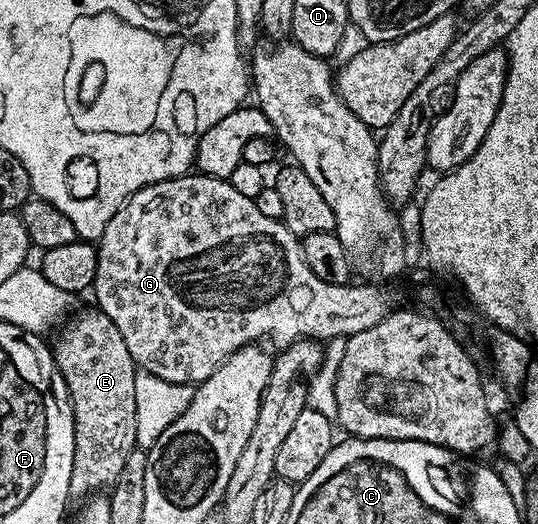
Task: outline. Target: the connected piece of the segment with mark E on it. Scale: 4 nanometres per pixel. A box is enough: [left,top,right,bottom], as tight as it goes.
[51,310,139,502]

